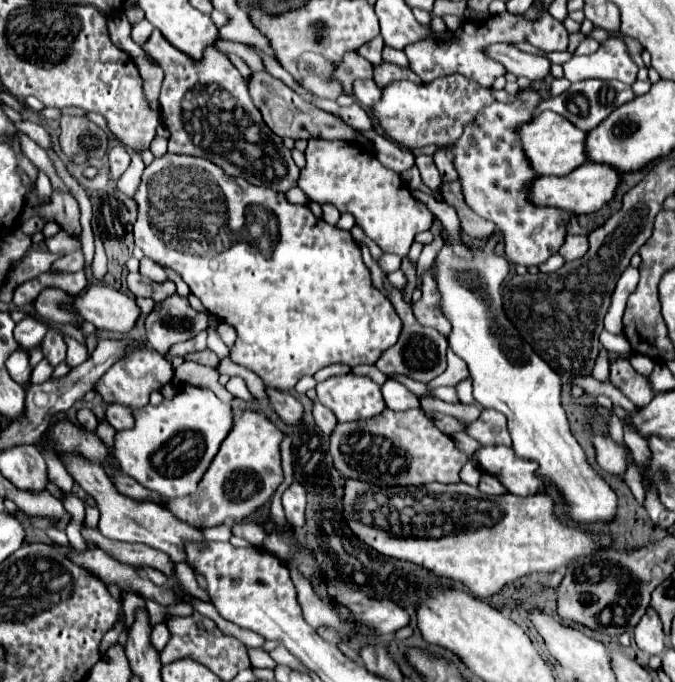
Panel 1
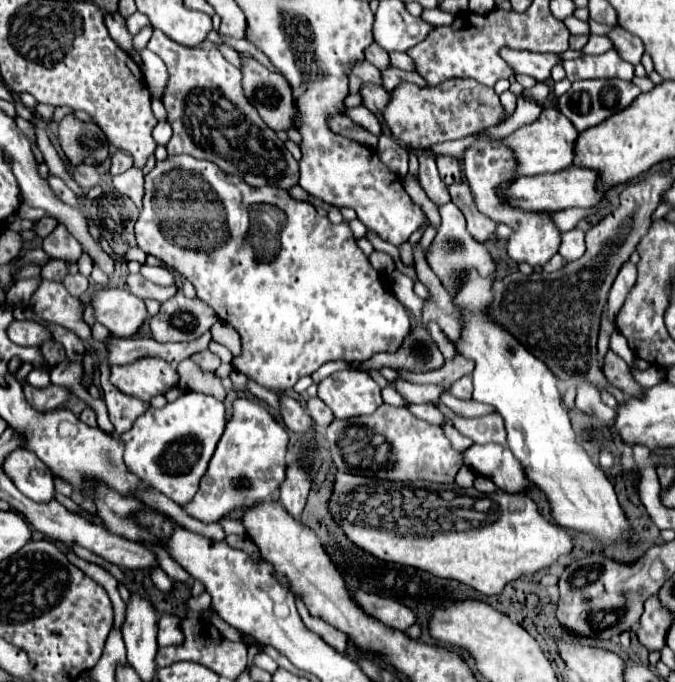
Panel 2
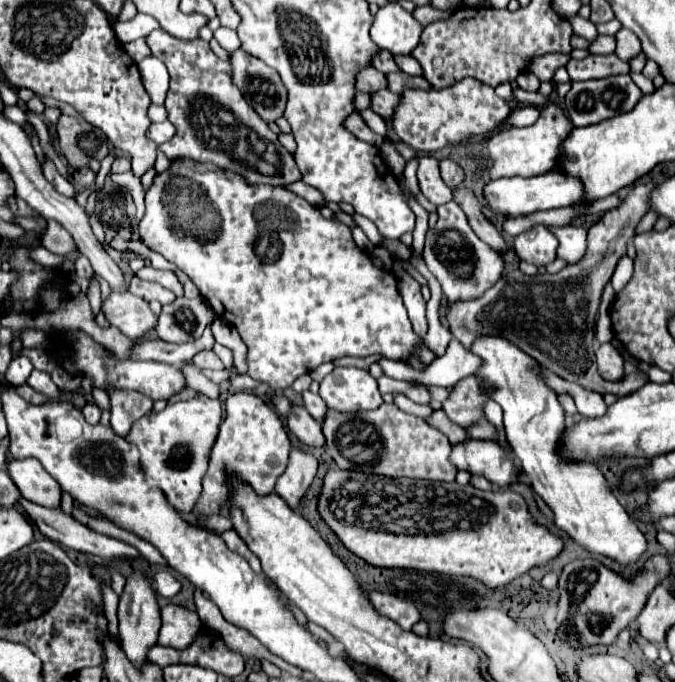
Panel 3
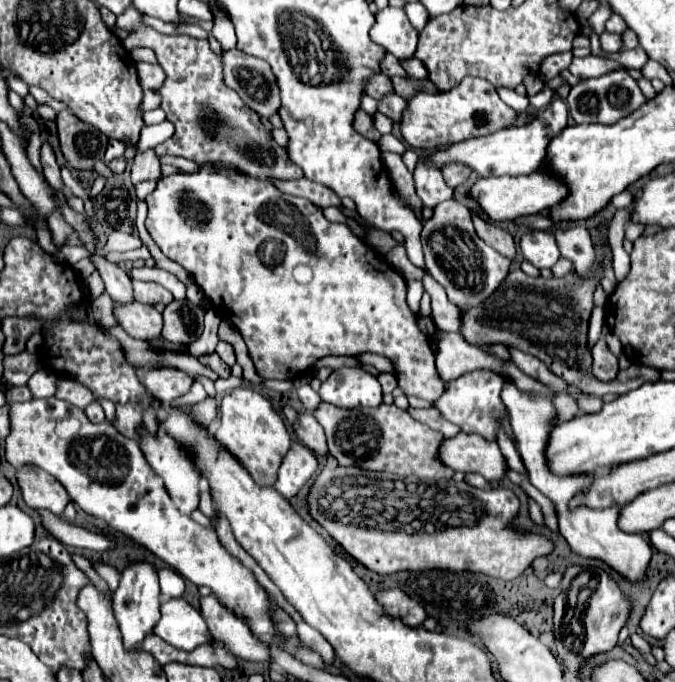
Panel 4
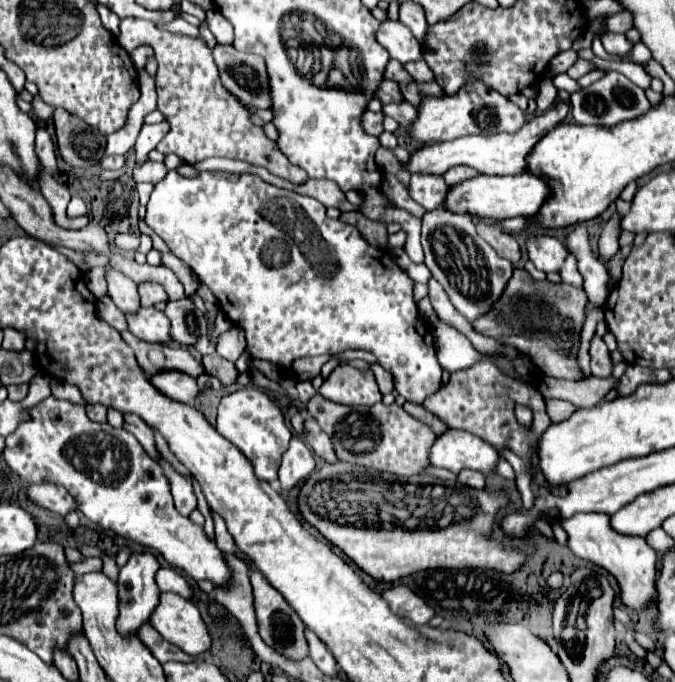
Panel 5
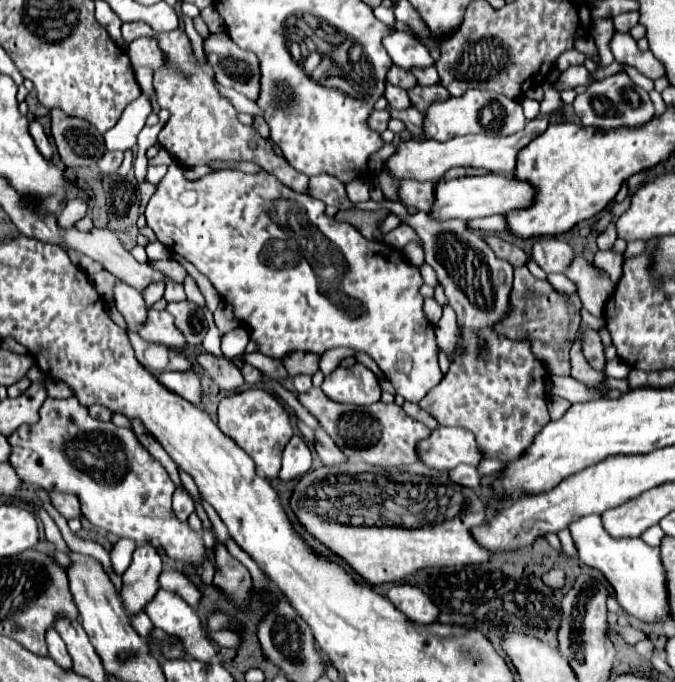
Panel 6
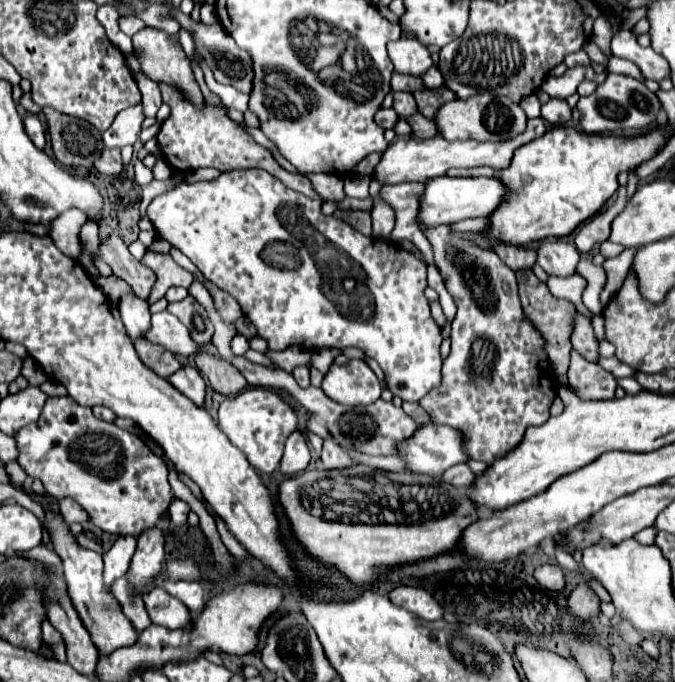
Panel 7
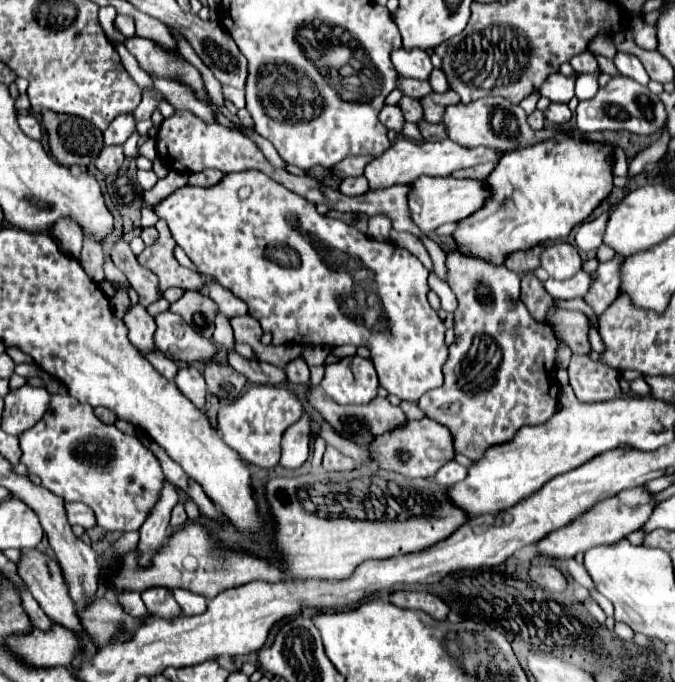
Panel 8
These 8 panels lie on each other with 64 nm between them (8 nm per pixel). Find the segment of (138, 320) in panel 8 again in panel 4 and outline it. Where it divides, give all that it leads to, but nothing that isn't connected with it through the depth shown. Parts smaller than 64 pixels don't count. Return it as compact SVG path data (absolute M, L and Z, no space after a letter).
M94 254L92 256L104 284L106 284L106 292L110 294L110 298L116 304L126 304L126 302L134 302L134 290L132 290L132 280L130 276L118 266L108 262L104 256Z

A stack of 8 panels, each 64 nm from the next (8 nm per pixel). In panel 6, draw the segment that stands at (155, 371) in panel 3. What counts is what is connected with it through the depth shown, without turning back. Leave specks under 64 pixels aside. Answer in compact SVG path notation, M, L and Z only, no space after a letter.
M186 370L186 372L164 372L158 376L158 380L172 392L176 392L178 396L186 398L192 404L200 404L202 400L202 386L200 386L200 378L194 370Z

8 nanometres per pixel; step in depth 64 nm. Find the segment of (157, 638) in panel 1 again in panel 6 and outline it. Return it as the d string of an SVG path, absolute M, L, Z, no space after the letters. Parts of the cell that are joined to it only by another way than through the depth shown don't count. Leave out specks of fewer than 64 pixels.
M160 588L154 596L154 602L146 606L146 614L156 628L162 628L164 632L178 636L184 650L192 654L192 658L202 662L216 658L216 648L202 632L198 614L180 596Z

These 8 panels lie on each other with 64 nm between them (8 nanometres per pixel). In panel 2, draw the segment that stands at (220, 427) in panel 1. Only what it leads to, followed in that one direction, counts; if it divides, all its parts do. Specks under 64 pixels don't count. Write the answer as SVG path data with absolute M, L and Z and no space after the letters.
M200 392L182 394L178 400L168 402L164 408L148 408L134 426L118 436L124 446L126 466L158 492L172 498L178 506L186 506L198 492L200 478L204 476L214 448L226 426L226 408L214 396Z

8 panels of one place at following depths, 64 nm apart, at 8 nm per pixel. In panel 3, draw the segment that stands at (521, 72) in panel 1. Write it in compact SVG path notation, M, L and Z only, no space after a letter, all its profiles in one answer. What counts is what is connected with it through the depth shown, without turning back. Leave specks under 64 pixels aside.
M546 54L546 56L540 56L540 58L534 58L534 62L530 64L530 72L536 74L542 82L544 80L552 80L554 72L560 68L560 66L566 66L566 62L570 60L570 54Z

